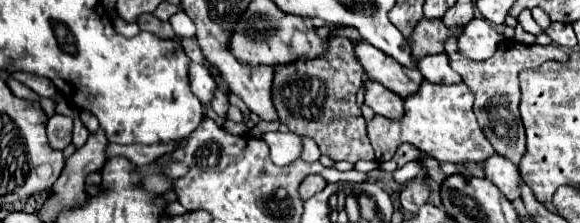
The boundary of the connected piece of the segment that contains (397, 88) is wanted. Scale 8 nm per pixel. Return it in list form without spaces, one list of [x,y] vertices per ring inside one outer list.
[[[364,40],[354,42],[354,54],[360,66],[364,66],[364,72],[368,78],[384,84],[386,88],[390,88],[402,98],[412,94],[422,82],[422,74],[418,70],[404,68],[394,58],[388,58],[388,54],[380,52],[378,48],[370,46]]]

